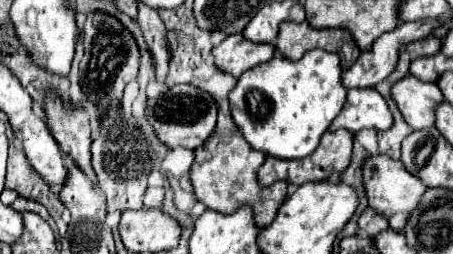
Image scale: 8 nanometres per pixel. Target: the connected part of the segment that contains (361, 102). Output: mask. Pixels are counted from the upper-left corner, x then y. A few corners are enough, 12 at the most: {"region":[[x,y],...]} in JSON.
{"region":[[351,89],[329,131],[385,131],[393,123],[375,89]]}

